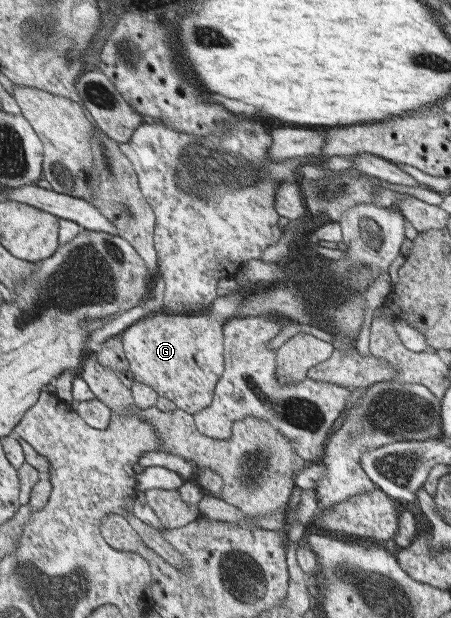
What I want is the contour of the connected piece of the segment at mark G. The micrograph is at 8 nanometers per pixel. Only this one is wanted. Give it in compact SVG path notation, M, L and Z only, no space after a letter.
M165 311L148 315L124 332L125 351L136 381L152 385L193 415L206 410L217 398L218 383L226 373L225 325L212 332L190 330L190 314Z

